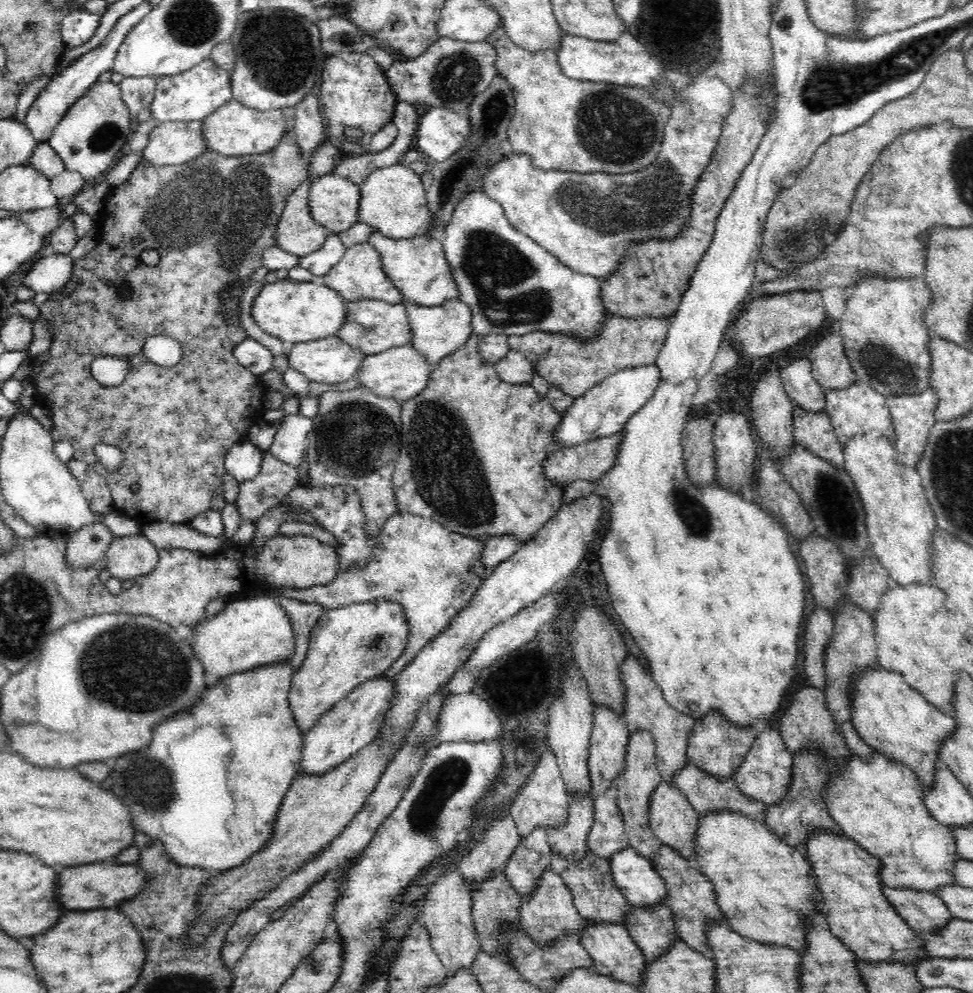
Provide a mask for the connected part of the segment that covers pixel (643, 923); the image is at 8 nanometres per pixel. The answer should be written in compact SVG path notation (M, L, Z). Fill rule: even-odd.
M656 903L647 907L630 905L629 913L625 916L623 925L627 928L632 940L642 949L648 961L657 959L669 949L669 946L676 939L681 939L679 932L675 929L674 915L671 908L664 905L664 903Z

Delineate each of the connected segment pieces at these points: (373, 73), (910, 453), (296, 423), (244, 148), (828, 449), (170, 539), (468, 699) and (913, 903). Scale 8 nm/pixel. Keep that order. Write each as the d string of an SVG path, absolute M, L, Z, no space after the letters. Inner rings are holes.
M347 50L329 55L323 70L318 98L321 114L326 122L327 140L346 155L369 153L374 134L377 134L384 123L393 120L399 103L390 85L386 83L385 70L376 65L372 56ZM350 126L360 128L363 133L357 142L345 139L344 129Z
M928 387L916 394L885 396L885 403L891 412L890 416L897 436L894 452L897 452L898 458L915 472L915 466L924 452L930 431L937 421L935 410L938 406L938 393L932 387Z
M285 414L276 428L269 451L280 462L304 469L308 433L313 429L312 418L298 414Z
M233 99L206 116L202 122L202 139L206 139L206 149L223 156L232 156L235 160L240 156L264 154L274 150L282 142L286 131L282 110L258 111Z
M794 404L793 429L796 443L837 469L844 470L844 443L838 440L826 410L808 411Z
M146 523L142 526L141 534L158 549L188 549L206 556L221 551L217 537L197 533L190 527L190 523Z
M448 694L444 702L440 705L435 718L435 727L433 728L433 738L436 742L490 742L497 739L502 732L502 720L498 720L496 712L479 698L476 694Z
M881 886L886 900L916 933L927 933L943 929L952 913L934 893L916 891L906 887Z

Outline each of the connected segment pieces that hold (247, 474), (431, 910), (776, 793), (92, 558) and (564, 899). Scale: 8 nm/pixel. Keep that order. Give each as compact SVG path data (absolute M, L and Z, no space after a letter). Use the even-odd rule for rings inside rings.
M247 439L233 444L225 458L225 469L241 485L260 472L262 453L262 449Z
M458 867L441 874L425 894L422 919L432 948L444 963L448 977L461 968L471 971L473 960L480 949L473 921L472 901L470 885L464 881Z
M764 726L758 731L753 745L732 777L742 794L765 805L773 805L785 797L792 771L793 753L784 744L781 734L775 727Z
M90 524L66 534L66 559L72 569L88 569L106 557L115 537L103 524Z
M548 867L542 873L533 892L531 898L521 898L519 922L522 929L534 939L534 942L545 947L548 943L555 943L560 935L566 933L570 933L570 935L574 933L579 938L587 925L587 920L581 916L573 903L572 893L566 886L565 880L557 872L554 872L554 869Z

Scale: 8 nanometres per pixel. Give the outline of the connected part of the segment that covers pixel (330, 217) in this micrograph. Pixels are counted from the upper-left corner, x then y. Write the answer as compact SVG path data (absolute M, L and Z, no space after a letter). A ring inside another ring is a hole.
M333 174L310 181L310 217L316 224L339 233L358 223L359 185Z

